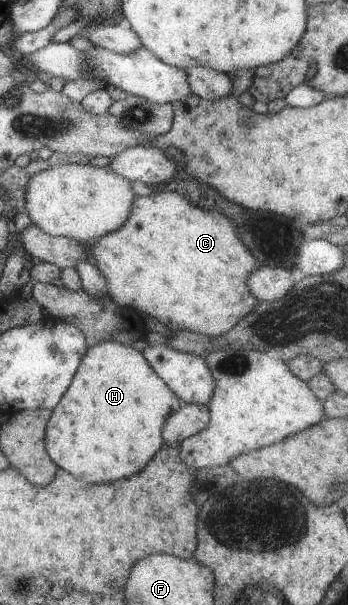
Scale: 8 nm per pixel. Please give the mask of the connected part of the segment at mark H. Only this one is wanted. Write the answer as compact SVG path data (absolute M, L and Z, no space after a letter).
M99 341L92 347L88 347L85 354L81 357L81 362L64 393L61 395L59 402L52 408L52 413L47 419L45 427L45 448L49 458L63 468L65 472L71 472L75 478L89 482L89 484L101 484L101 482L115 482L121 478L129 478L133 474L137 474L147 462L149 458L153 458L153 454L157 452L163 445L164 440L161 436L163 422L169 413L175 412L183 404L179 397L155 374L155 371L149 366L147 360L141 351L137 351L132 346L122 345L111 341Z

